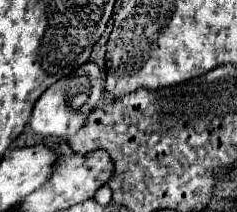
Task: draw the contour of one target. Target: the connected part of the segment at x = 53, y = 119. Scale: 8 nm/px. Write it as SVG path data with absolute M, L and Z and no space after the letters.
M87 62L81 68L77 68L71 76L61 78L41 94L41 98L33 108L29 124L35 134L55 136L67 142L69 136L75 136L81 130L81 126L85 126L85 118L89 118L91 110L95 108L101 96L103 96L103 74L95 62Z

